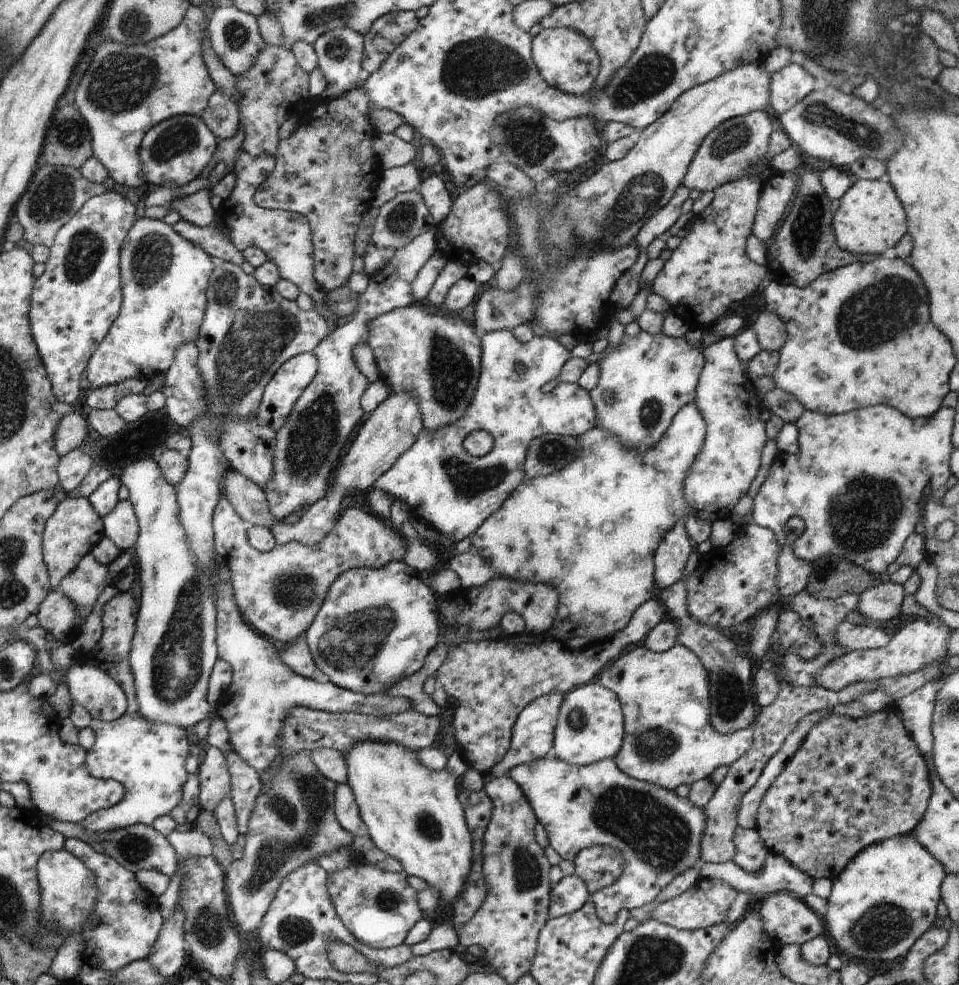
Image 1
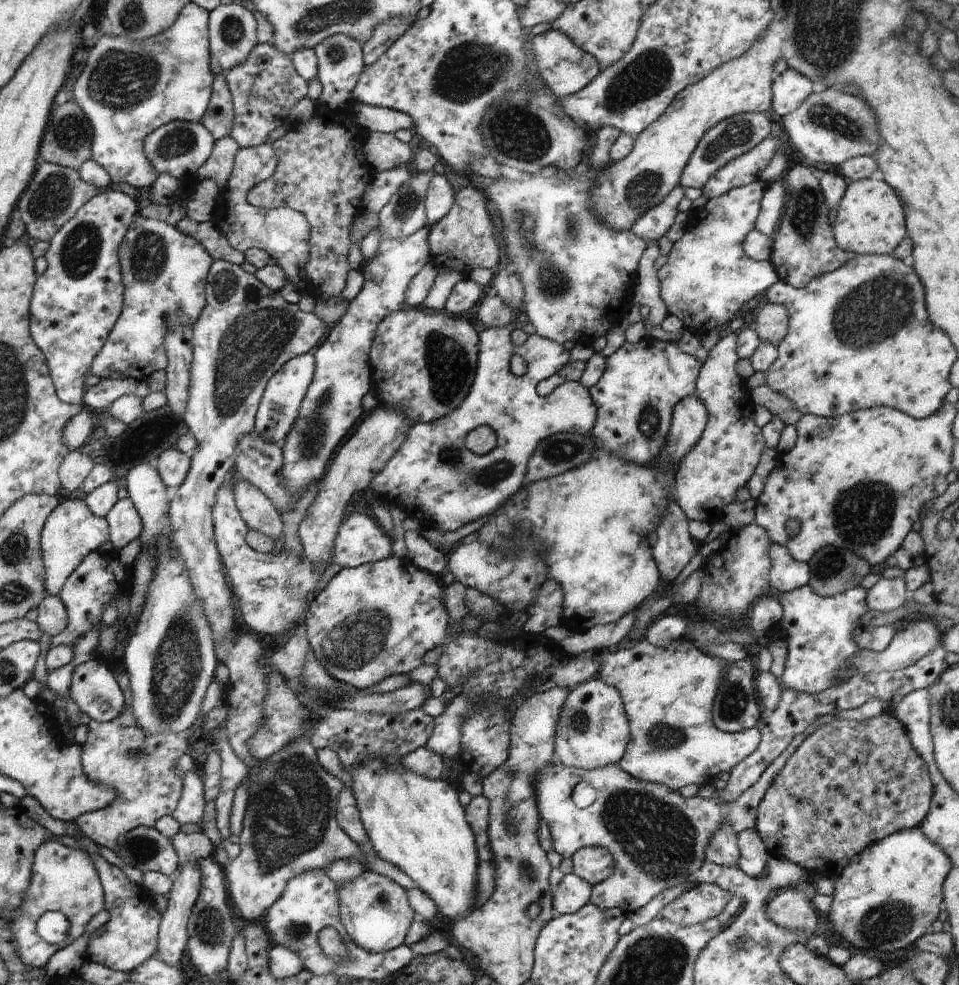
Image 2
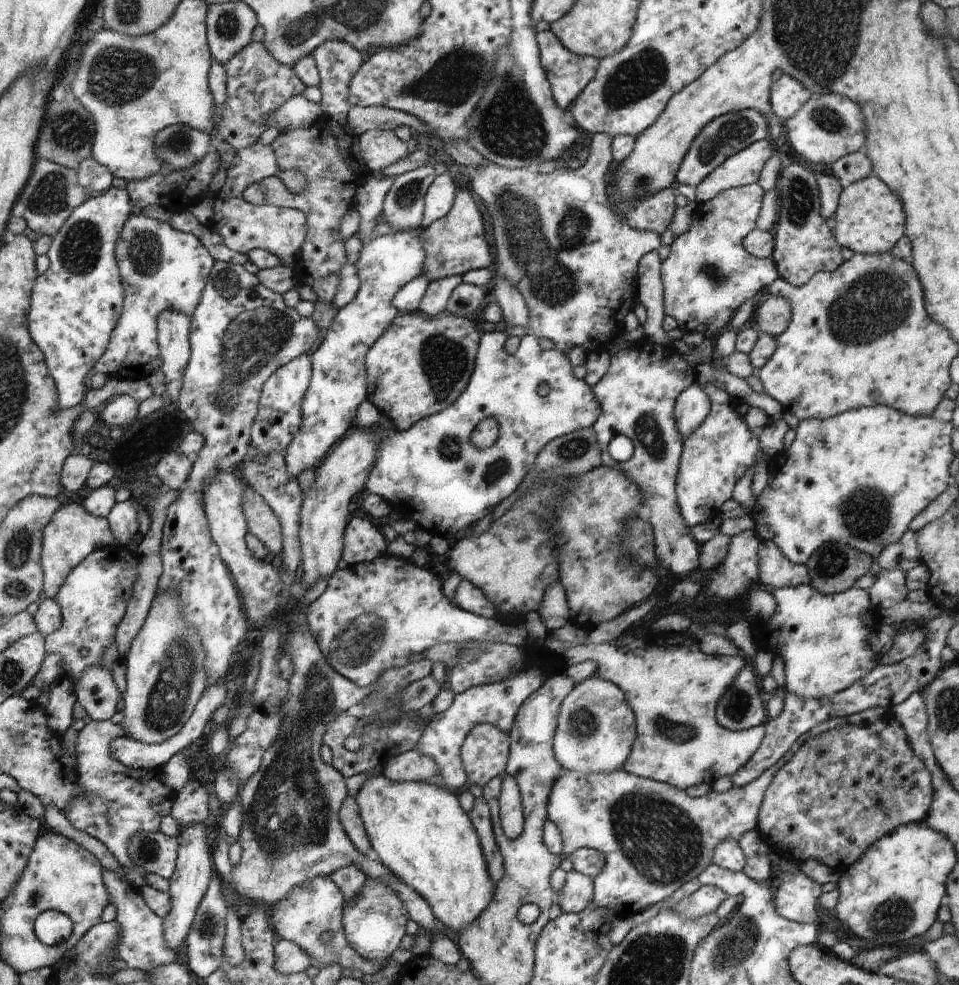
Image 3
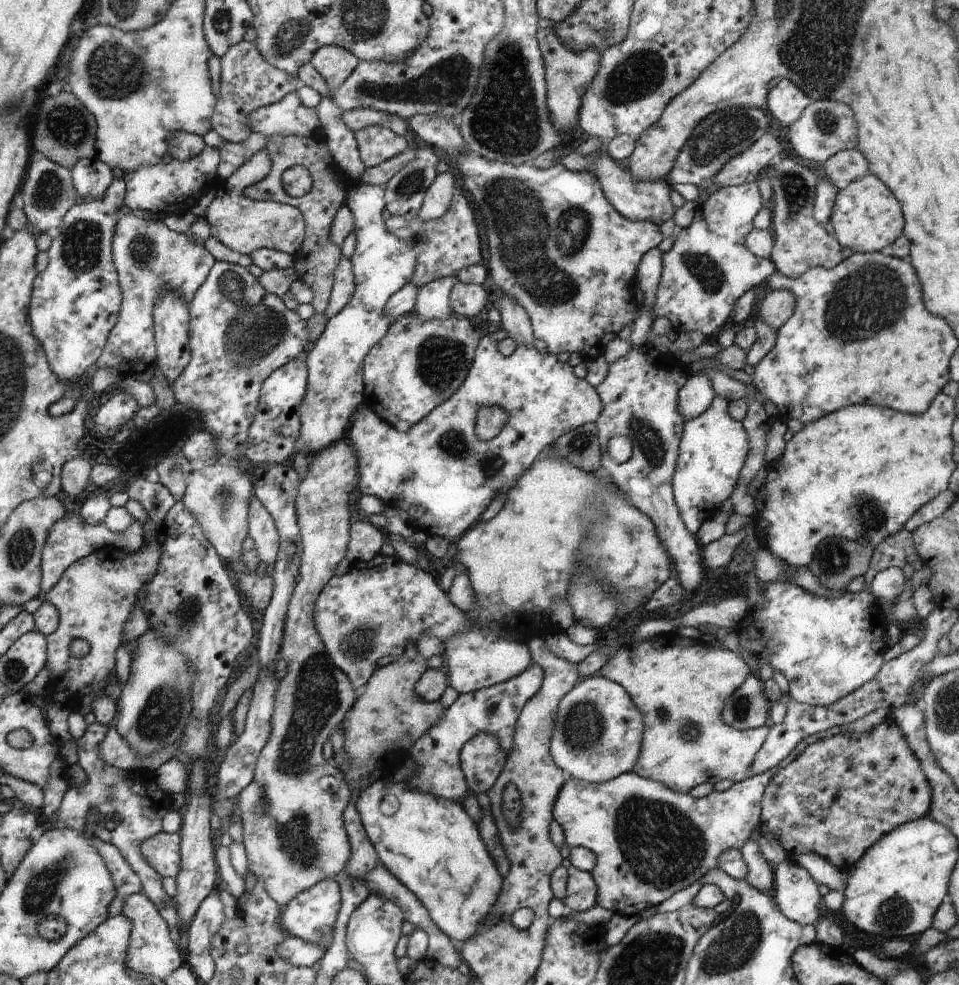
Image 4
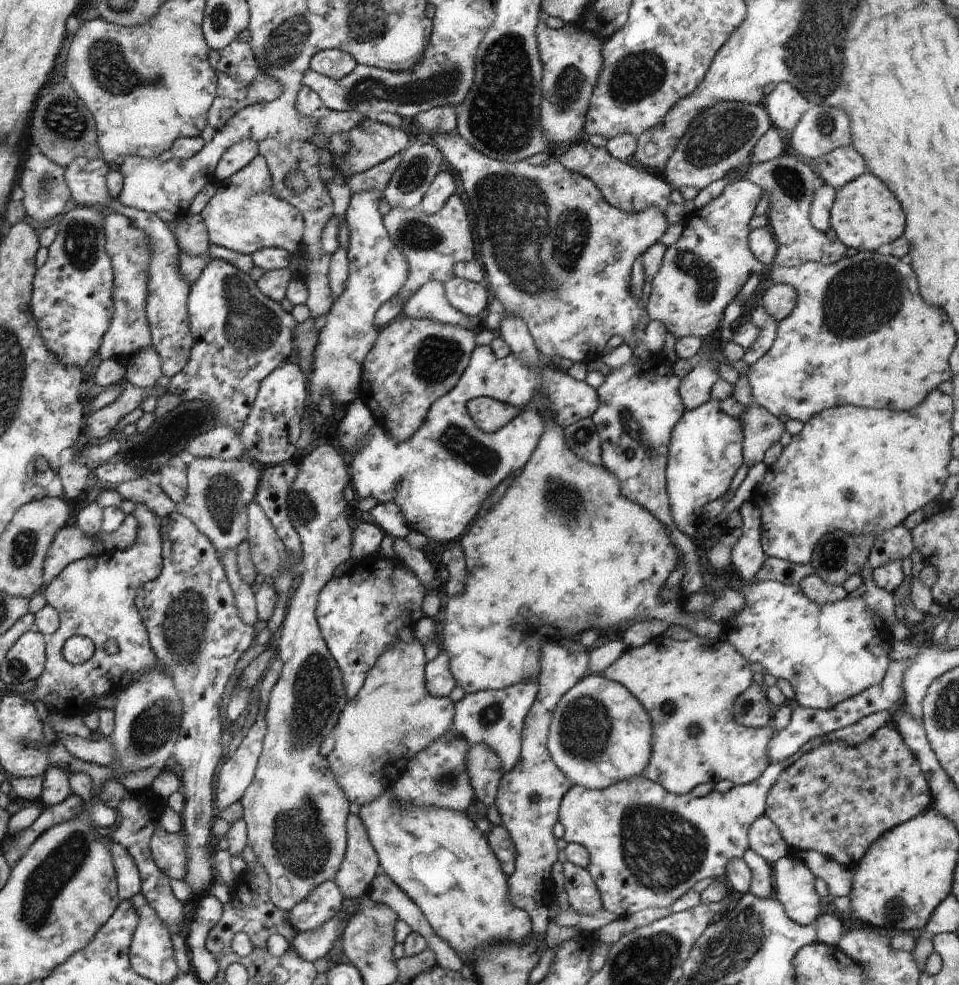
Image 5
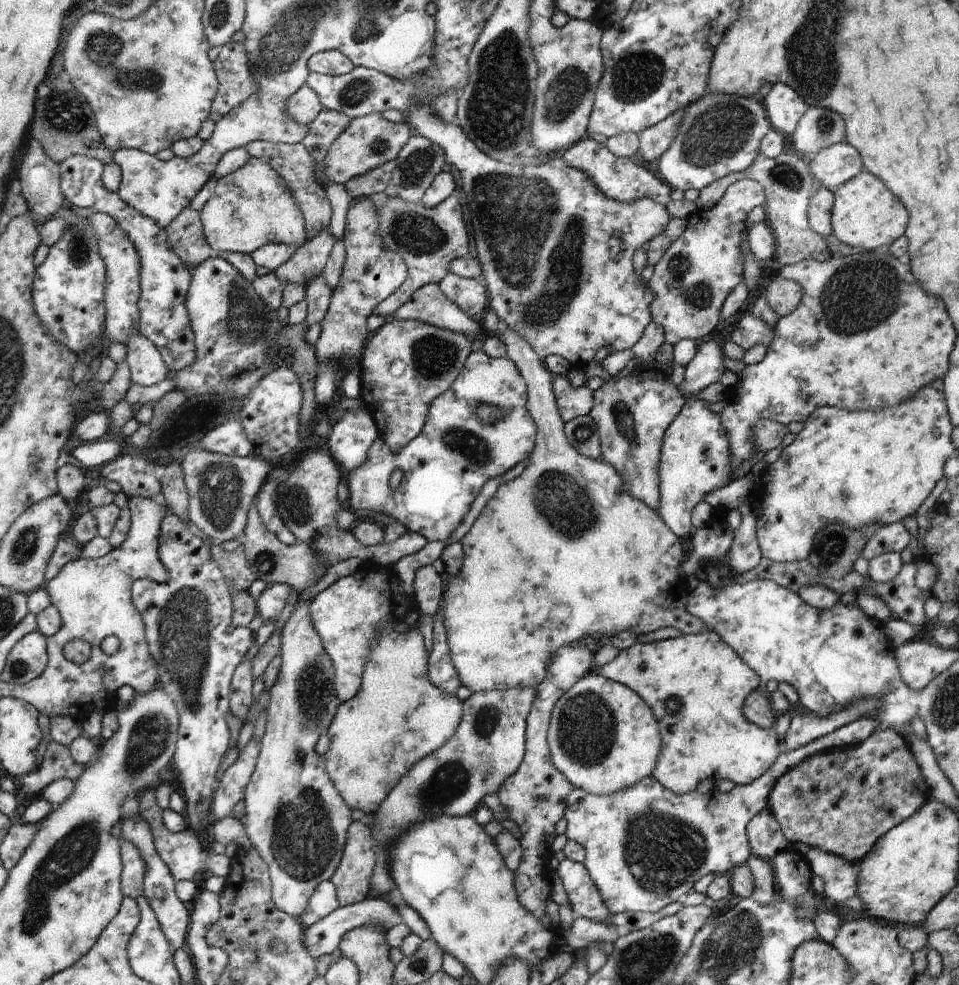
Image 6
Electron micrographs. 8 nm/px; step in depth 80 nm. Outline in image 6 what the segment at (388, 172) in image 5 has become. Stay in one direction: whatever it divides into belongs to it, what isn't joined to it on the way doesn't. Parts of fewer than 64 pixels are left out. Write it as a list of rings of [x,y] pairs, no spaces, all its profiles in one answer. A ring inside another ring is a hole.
[[[394,159],[369,170],[366,174],[351,178],[345,182],[346,192],[355,199],[384,191],[390,182],[392,171],[396,165],[397,162]]]

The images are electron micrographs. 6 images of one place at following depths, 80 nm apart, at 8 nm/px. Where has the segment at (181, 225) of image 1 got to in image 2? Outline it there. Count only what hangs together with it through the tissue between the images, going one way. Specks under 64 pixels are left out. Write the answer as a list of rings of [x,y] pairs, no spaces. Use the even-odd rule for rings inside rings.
[[[185,216],[176,223],[175,228],[182,234],[196,238],[214,261],[227,261],[234,265],[246,262],[245,255],[229,246],[228,240],[213,221],[198,223],[190,216]]]

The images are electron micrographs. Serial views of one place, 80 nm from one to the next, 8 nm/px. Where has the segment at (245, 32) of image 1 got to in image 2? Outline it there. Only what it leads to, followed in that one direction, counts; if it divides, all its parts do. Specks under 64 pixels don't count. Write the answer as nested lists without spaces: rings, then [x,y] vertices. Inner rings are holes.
[[[240,2],[216,6],[209,13],[209,54],[212,60],[226,72],[246,60],[246,56],[258,46],[257,22],[251,7]]]

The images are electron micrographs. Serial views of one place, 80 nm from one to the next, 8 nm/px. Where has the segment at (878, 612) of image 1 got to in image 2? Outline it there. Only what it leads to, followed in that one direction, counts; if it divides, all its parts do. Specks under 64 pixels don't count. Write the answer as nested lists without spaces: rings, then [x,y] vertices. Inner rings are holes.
[[[881,578],[875,586],[867,591],[866,606],[868,606],[868,611],[886,614],[886,612],[892,612],[892,610],[904,606],[908,602],[909,596],[910,592],[907,590],[903,578],[893,578],[892,580]]]

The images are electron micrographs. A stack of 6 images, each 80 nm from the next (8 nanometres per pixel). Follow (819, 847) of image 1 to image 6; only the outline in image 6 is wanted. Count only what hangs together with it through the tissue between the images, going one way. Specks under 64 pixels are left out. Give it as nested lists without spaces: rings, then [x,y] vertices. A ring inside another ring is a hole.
[[[889,728],[874,731],[872,736],[864,739],[864,742],[857,744],[854,748],[825,750],[813,754],[810,758],[805,758],[776,781],[776,784],[772,787],[772,792],[768,795],[767,809],[770,810],[774,818],[778,821],[784,838],[786,838],[790,844],[802,843],[813,849],[820,849],[828,854],[839,856],[848,863],[855,863],[856,861],[860,862],[873,849],[876,841],[883,834],[886,834],[886,832],[892,827],[895,827],[898,823],[904,822],[907,818],[910,818],[929,798],[926,779],[922,776],[922,771],[914,755],[907,747],[903,736],[896,733],[893,728]]]

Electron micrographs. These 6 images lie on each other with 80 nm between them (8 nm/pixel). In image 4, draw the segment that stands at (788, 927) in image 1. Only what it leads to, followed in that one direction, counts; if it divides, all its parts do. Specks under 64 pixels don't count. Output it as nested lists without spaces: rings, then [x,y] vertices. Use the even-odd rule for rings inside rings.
[[[791,858],[773,866],[774,898],[786,918],[803,925],[815,925],[822,918],[819,885],[811,874]]]

